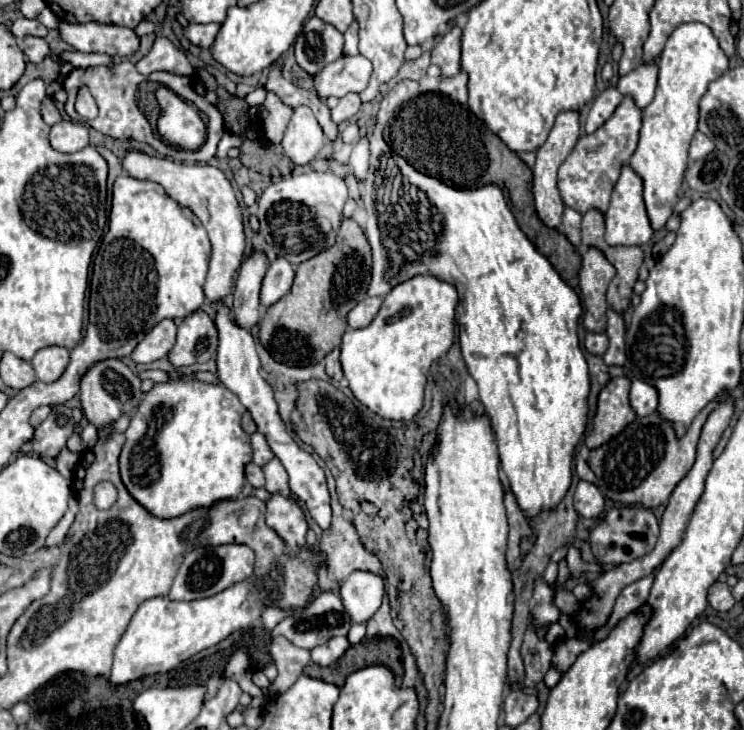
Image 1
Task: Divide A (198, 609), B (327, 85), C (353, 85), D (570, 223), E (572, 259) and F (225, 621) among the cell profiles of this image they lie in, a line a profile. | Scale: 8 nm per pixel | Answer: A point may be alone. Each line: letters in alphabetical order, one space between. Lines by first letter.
A F
B C
D
E

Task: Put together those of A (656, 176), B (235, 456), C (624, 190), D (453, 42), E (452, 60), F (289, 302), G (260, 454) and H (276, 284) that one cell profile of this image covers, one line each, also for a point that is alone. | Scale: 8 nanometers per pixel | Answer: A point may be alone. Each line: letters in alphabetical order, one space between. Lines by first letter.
A
B
C
D E
F
G
H

